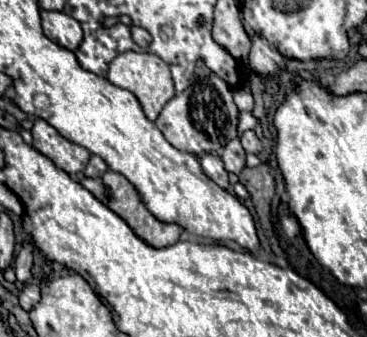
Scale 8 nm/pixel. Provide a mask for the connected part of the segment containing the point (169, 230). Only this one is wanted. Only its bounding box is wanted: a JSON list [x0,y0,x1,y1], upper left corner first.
[81,171,183,249]

